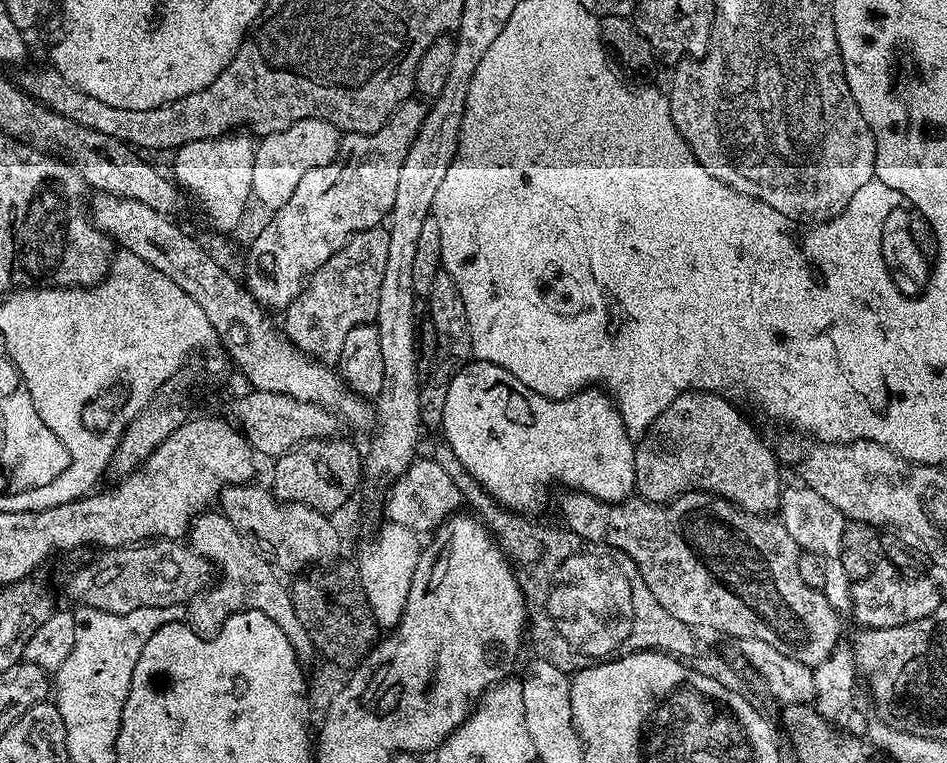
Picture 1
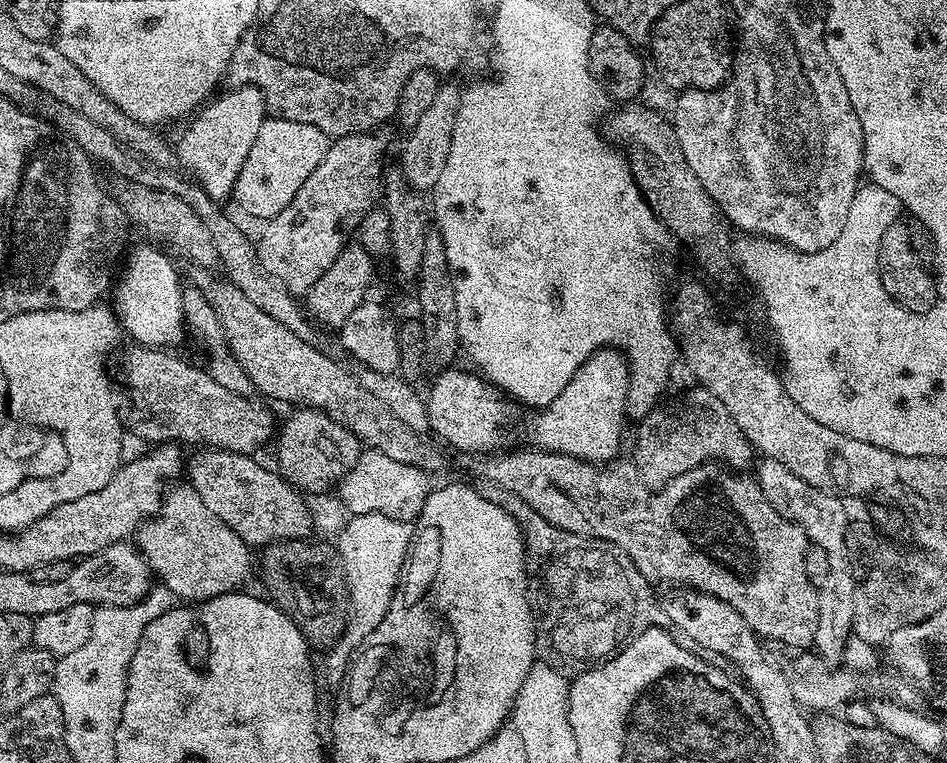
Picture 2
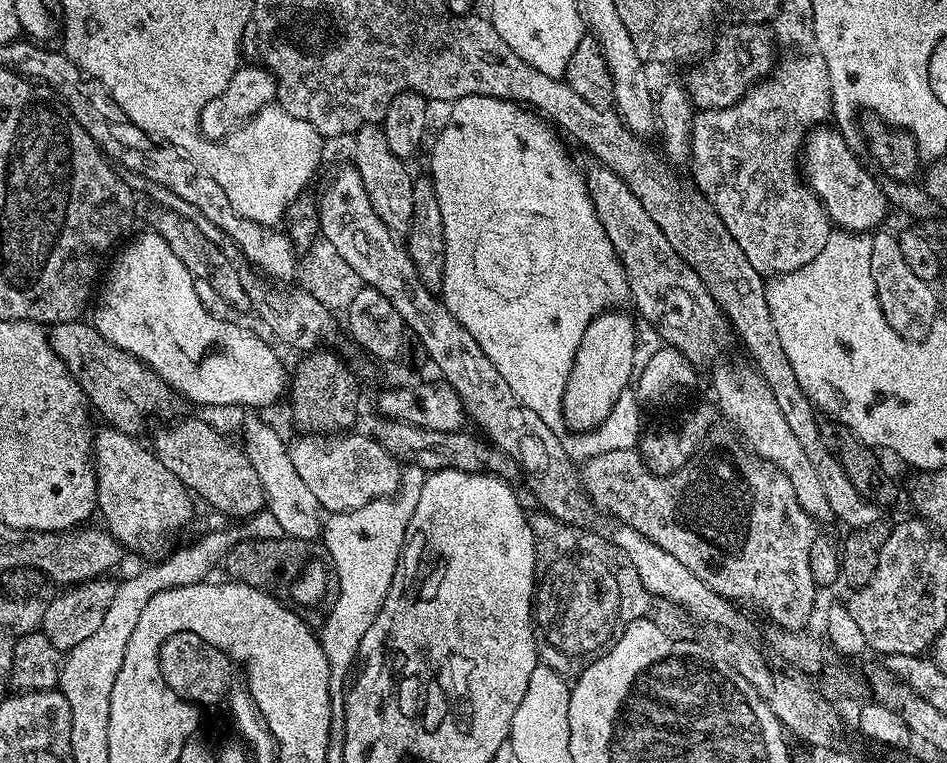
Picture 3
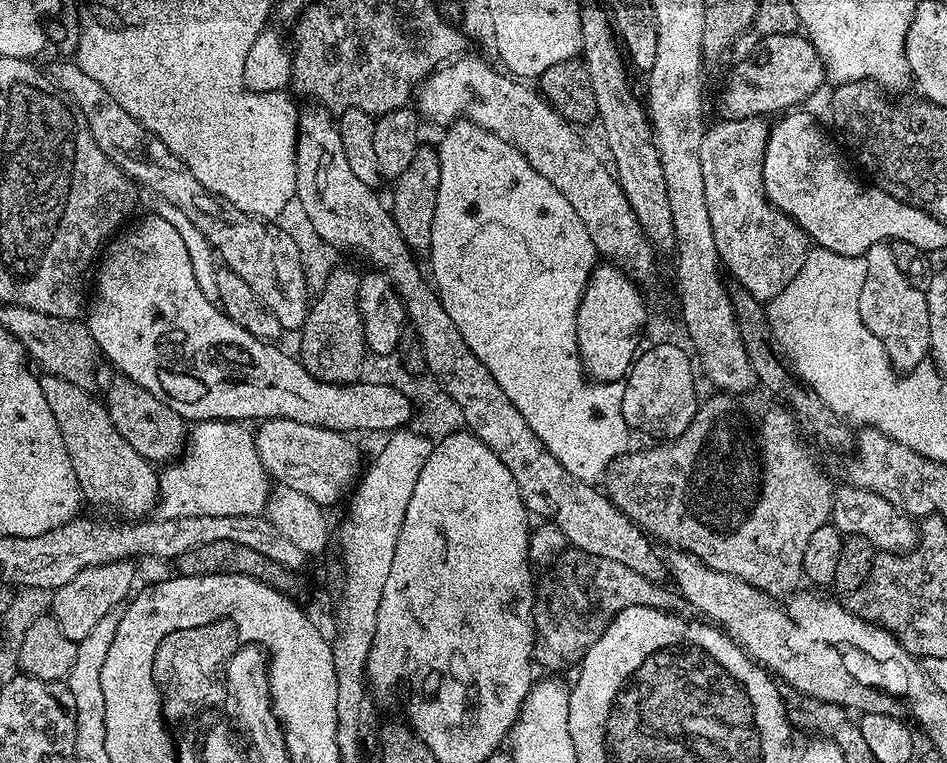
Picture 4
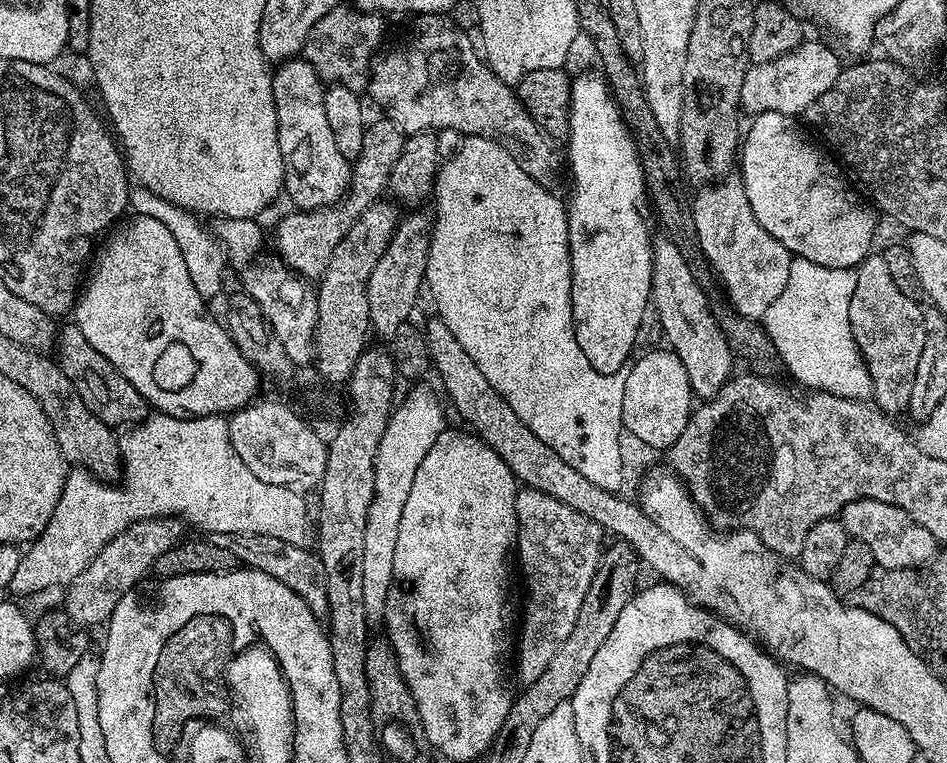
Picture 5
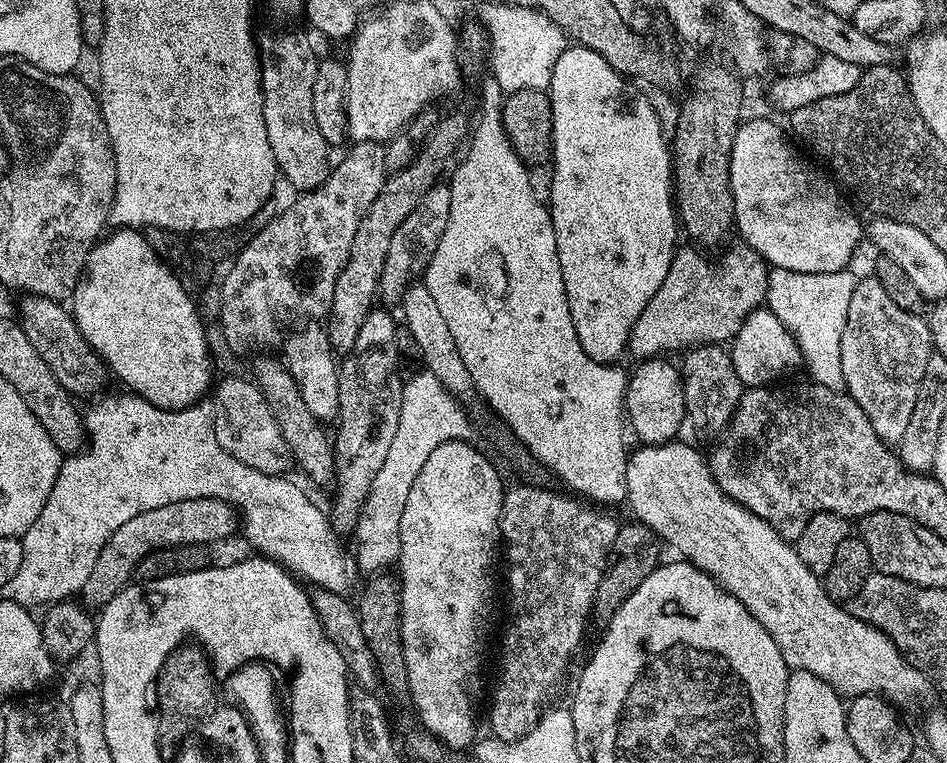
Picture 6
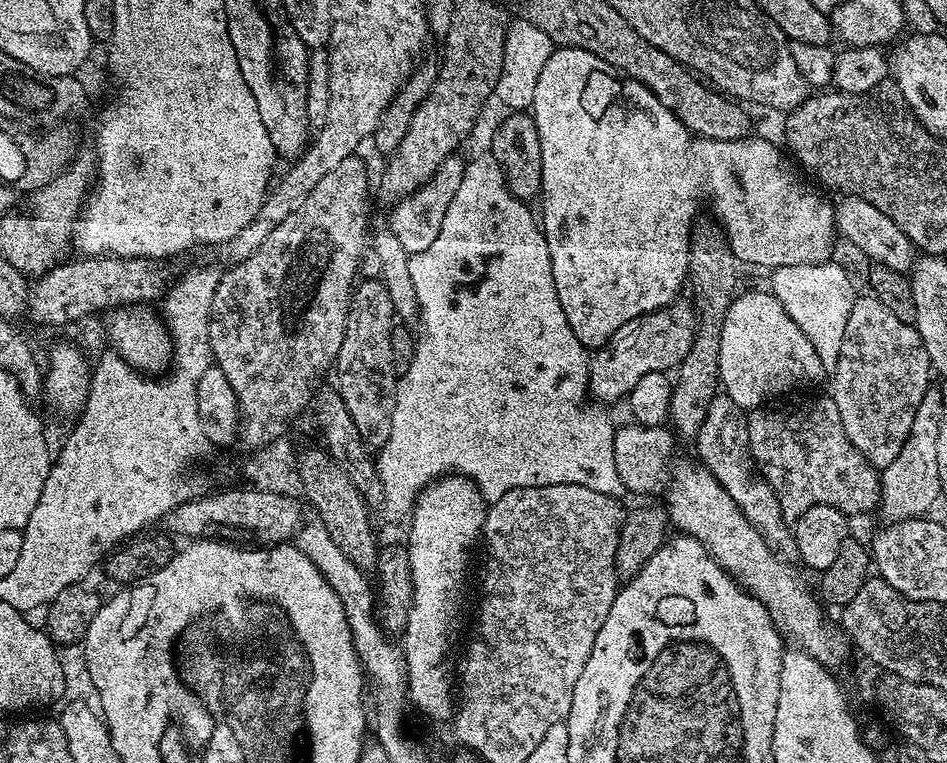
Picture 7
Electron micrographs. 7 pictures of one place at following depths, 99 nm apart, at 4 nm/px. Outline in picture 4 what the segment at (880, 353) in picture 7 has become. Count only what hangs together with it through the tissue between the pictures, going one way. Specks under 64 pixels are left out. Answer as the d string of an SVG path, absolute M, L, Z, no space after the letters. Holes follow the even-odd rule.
M887 243L870 246L863 257L866 262L866 282L858 298L862 322L888 351L893 369L907 374L921 367L929 355L930 310L926 306L926 298L923 291L911 284L902 270L898 270L898 262L894 262L894 254Z

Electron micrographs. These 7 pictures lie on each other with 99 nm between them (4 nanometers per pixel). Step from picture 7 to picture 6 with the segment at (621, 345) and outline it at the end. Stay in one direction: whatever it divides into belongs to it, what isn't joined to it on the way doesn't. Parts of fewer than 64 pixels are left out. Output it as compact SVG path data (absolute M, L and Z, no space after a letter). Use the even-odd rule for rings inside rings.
M736 242L721 264L711 264L703 251L692 248L677 251L658 294L646 302L646 310L634 322L627 347L636 358L660 358L672 354L668 352L680 354L697 346L731 341L749 314L765 303L770 265L754 249Z

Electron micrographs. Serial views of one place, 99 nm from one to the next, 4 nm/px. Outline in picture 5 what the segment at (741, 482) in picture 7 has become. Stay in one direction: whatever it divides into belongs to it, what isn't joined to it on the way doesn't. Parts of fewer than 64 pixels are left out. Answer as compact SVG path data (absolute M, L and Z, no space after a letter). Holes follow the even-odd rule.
M660 234L653 239L650 308L653 313L656 311L656 316L660 319L660 328L668 339L667 347L678 354L678 358L682 358L682 366L686 366L693 397L703 402L713 400L726 381L732 379L734 353L712 316L710 296L700 289L698 282L690 274L690 266L686 264L684 255L676 241L668 235Z

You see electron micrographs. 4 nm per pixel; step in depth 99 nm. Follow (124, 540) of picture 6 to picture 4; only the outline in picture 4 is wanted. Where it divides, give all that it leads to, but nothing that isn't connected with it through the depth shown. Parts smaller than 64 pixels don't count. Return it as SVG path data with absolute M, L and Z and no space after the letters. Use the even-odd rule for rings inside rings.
M126 559L90 566L82 570L82 574L74 574L66 586L53 591L50 614L58 626L62 626L62 634L66 634L66 638L77 642L89 639L95 633L92 631L129 599L132 583L136 580L136 568L132 564L135 563L131 559Z

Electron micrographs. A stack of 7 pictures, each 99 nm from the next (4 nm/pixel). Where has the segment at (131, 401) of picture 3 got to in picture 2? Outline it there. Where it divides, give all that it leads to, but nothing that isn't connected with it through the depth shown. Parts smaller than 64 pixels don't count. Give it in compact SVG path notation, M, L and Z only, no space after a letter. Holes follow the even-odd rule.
M131 346L124 352L120 360L120 376L128 387L128 396L132 405L126 408L126 428L140 440L149 440L149 445L170 444L179 442L181 445L211 446L224 448L228 452L256 454L264 443L274 436L272 416L256 400L247 396L239 396L226 390L207 371L187 364L180 356L171 356L171 351L151 346Z

